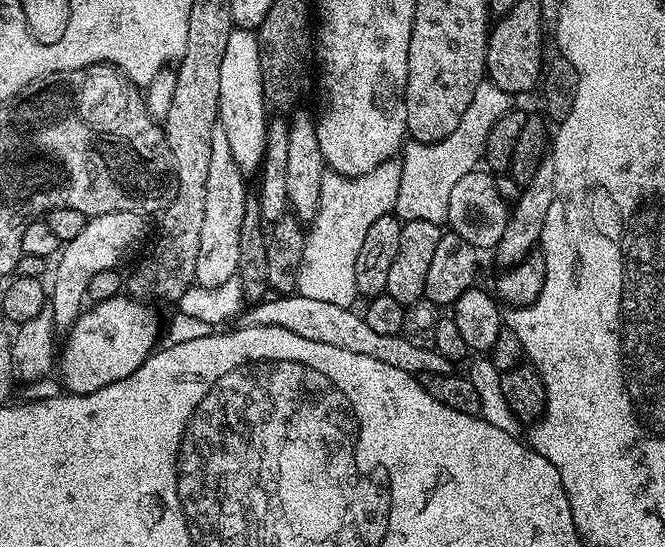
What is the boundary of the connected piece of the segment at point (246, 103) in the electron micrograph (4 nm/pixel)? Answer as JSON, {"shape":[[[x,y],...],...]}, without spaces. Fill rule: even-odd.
{"shape":[[[233,27],[226,41],[222,57],[220,80],[218,82],[219,128],[230,142],[234,162],[238,162],[241,172],[256,174],[264,161],[266,134],[270,123],[269,105],[262,90],[262,62],[258,62],[258,38],[250,28]]]}

